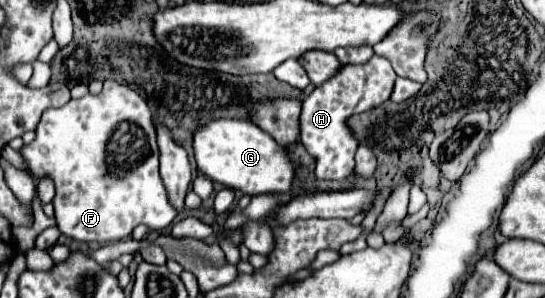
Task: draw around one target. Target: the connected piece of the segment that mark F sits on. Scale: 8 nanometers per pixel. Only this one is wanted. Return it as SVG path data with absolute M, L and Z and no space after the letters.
M115 80L103 82L103 90L97 96L95 94L85 94L79 100L69 100L67 106L45 110L43 116L41 116L41 122L37 126L37 138L31 144L21 148L21 156L23 156L31 176L35 176L37 180L41 180L41 178L51 178L53 180L53 184L55 184L53 206L57 210L57 226L59 226L61 234L65 234L65 236L71 236L71 238L81 240L81 242L101 242L103 244L103 242L117 242L117 240L127 238L137 224L145 224L151 230L161 230L161 228L167 226L167 198L165 198L165 192L155 192L155 172L159 172L159 150L157 150L157 142L155 142L155 124L153 124L151 110L147 106L147 102L143 102L143 98L135 90L123 86Z

